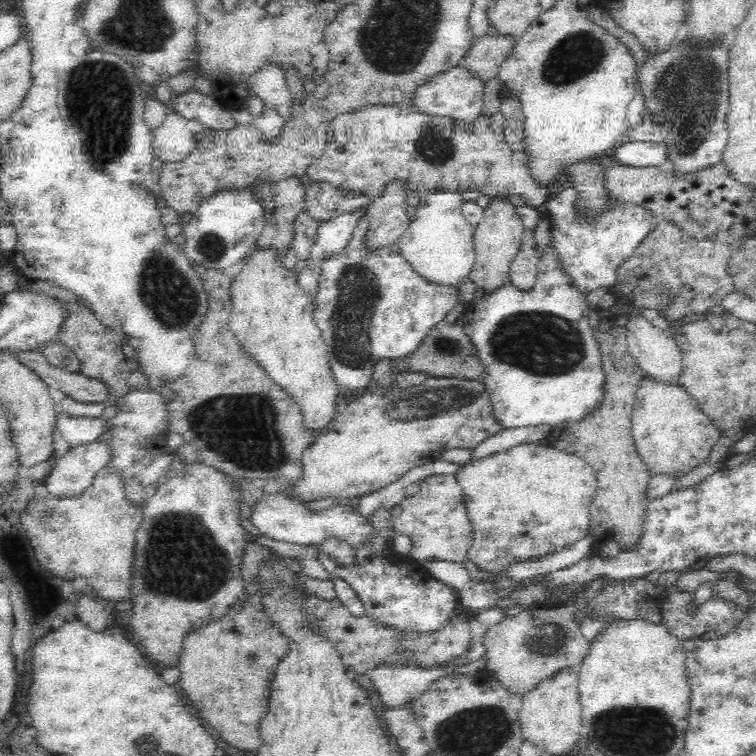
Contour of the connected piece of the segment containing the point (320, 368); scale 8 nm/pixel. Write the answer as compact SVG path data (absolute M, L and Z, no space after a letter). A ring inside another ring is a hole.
M253 250L240 265L233 271L231 284L231 298L233 301L230 315L230 328L240 340L242 348L250 354L251 358L260 364L266 374L282 386L294 402L300 404L302 413L302 426L319 436L335 420L337 415L338 395L343 390L338 384L330 368L327 346L322 339L322 331L315 323L311 297L306 295L299 287L294 270L282 268L276 261L276 252L273 250Z

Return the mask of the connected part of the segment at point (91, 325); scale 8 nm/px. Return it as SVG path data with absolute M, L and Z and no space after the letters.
M68 302L64 305L70 309L70 316L64 322L59 340L80 359L80 374L99 380L107 386L106 401L109 404L120 402L130 394L132 389L128 385L128 377L139 368L137 359L134 357L134 348L129 345L124 336L100 324L84 303Z

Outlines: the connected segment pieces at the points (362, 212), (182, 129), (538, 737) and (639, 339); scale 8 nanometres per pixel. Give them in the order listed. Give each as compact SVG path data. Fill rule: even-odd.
M360 208L320 223L316 244L324 250L324 258L340 252L348 244L354 230L366 217L366 212L366 208Z
M171 110L164 122L152 129L152 150L163 163L182 161L195 149L194 133L188 129L188 119Z
M566 668L554 677L542 681L526 695L522 695L522 706L517 712L524 740L550 752L564 754L576 740L580 732L580 704L578 704L578 671Z
M642 315L630 316L625 328L628 352L645 372L645 376L660 384L675 384L683 368L682 352L678 348L676 339Z

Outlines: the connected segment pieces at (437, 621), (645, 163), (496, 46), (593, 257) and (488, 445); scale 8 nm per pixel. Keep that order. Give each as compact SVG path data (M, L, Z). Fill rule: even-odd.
M378 510L378 512L370 514L378 536L376 536L374 544L370 542L370 544L354 550L354 553L356 553L356 564L354 566L337 568L333 560L324 551L316 551L315 556L329 573L331 572L333 576L344 579L352 585L352 589L356 591L356 595L364 603L366 614L374 620L387 625L394 625L394 627L404 629L405 632L434 632L446 623L446 620L452 616L454 608L460 604L460 591L433 578L426 582L426 592L424 592L424 580L416 576L414 566L402 564L394 570L394 560L384 558L384 551L388 556L394 555L394 552L386 549L387 544L385 544L388 536L394 535L389 512L390 510ZM396 572L400 572L400 574L396 574ZM394 576L396 576L396 580L400 580L404 584L408 582L408 586L410 586L406 590L410 596L406 594L405 600L399 599L398 596L394 598Z
M624 142L617 144L612 150L616 162L620 165L644 167L666 167L668 152L665 143L659 142Z
M487 33L475 37L460 66L467 68L472 72L472 76L483 83L488 82L498 76L502 64L515 51L516 40L515 36L500 34L493 36Z
M568 185L557 186L545 201L545 210L547 210L547 218L550 220L549 241L547 248L552 250L551 254L557 260L557 265L564 276L569 278L572 286L580 295L586 295L597 288L613 287L616 282L616 270L622 261L630 258L636 252L636 248L640 246L641 240L648 236L653 221L659 221L660 217L656 217L652 213L652 209L644 207L644 205L622 204L612 196L605 202L603 208L594 216L587 216L586 213L580 212L578 208L579 189L572 188Z
M540 424L540 426L523 426L518 428L502 429L500 432L494 433L490 438L484 440L480 445L476 446L472 452L472 459L479 459L491 455L492 452L500 452L518 444L544 442L550 438L546 438L546 434L554 428L549 424Z

